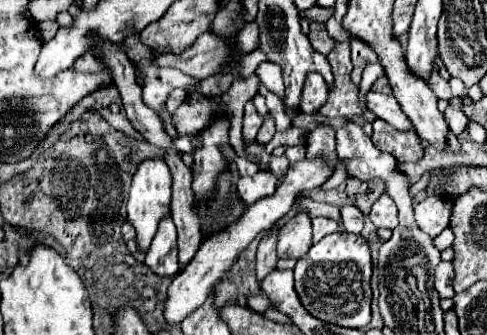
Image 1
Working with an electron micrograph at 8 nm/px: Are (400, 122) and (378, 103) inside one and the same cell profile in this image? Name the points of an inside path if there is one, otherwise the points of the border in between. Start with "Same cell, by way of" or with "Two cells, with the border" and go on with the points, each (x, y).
Same cell, by way of (388, 113)

